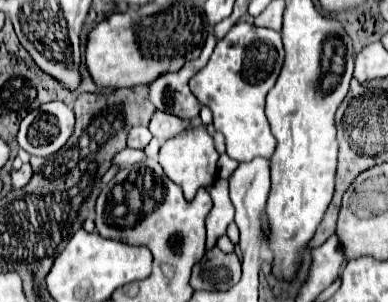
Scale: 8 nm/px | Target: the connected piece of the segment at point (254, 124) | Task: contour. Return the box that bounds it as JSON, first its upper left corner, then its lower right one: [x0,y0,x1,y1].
[189,23,285,163]

